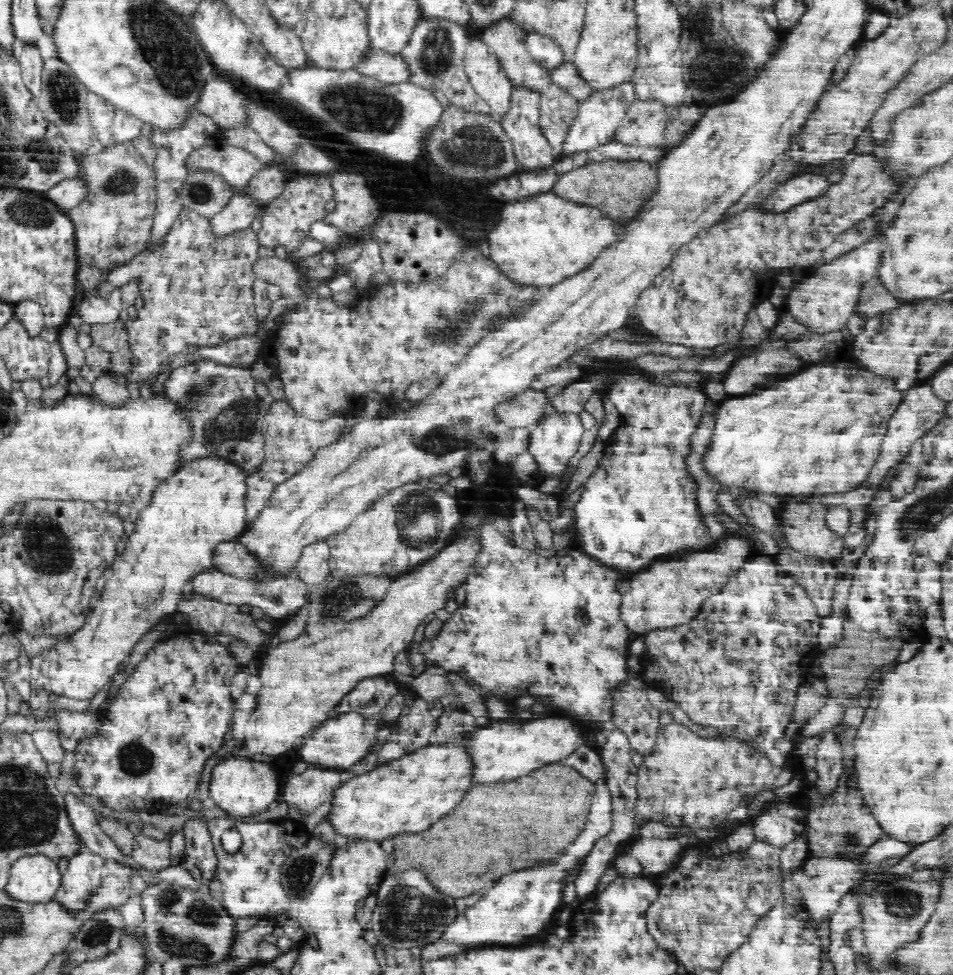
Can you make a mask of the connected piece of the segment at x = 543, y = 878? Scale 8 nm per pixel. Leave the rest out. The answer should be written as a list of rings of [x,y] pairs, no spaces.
[[[603,780],[598,782],[596,788],[596,796],[594,796],[594,803],[592,803],[592,810],[590,816],[586,820],[586,828],[582,830],[582,834],[564,850],[562,856],[550,860],[544,866],[532,866],[532,868],[524,868],[524,870],[514,870],[508,872],[504,876],[500,876],[492,888],[488,888],[480,900],[471,907],[456,915],[456,918],[447,926],[444,932],[444,939],[450,942],[465,945],[467,948],[476,948],[476,946],[512,946],[524,938],[542,936],[548,926],[556,923],[556,918],[560,910],[564,906],[564,888],[568,886],[568,878],[574,876],[574,870],[582,868],[585,863],[585,858],[592,852],[594,845],[604,836],[608,836],[612,830],[613,825],[613,806],[611,793],[608,791],[607,784]]]

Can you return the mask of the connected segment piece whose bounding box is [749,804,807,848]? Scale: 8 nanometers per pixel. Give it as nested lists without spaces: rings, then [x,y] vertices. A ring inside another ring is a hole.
[[[775,804],[764,808],[749,823],[753,827],[753,840],[762,840],[781,848],[799,838],[807,840],[806,822],[780,815]]]

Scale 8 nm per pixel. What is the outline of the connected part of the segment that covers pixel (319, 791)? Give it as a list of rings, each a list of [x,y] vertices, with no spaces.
[[[310,763],[304,772],[283,781],[286,802],[289,806],[299,807],[304,815],[310,815],[315,808],[331,798],[343,777],[345,771],[342,768]]]

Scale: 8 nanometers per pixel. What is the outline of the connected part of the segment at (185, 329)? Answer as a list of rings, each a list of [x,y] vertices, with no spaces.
[[[184,207],[160,250],[156,248],[154,252],[141,253],[130,264],[107,271],[105,280],[114,288],[129,283],[136,276],[143,278],[141,290],[145,305],[143,310],[138,311],[138,318],[130,322],[127,328],[130,372],[120,377],[132,397],[139,396],[142,382],[155,377],[160,366],[169,364],[176,355],[186,353],[190,346],[211,347],[243,335],[257,334],[260,317],[256,313],[252,294],[252,282],[256,277],[252,273],[252,264],[259,258],[258,236],[250,226],[231,235],[220,240],[213,238],[209,220]]]

